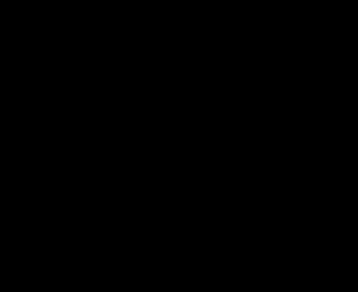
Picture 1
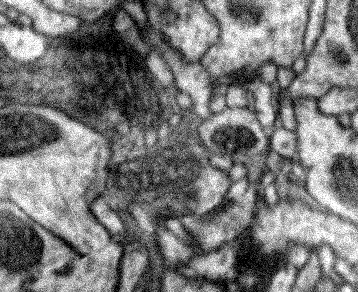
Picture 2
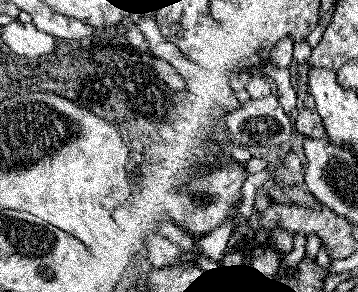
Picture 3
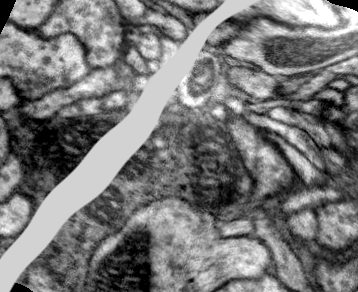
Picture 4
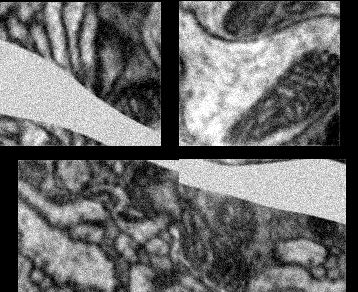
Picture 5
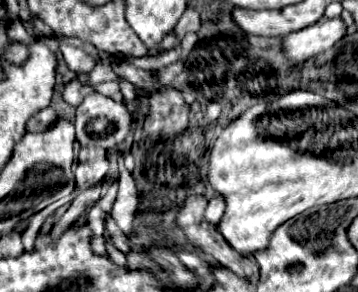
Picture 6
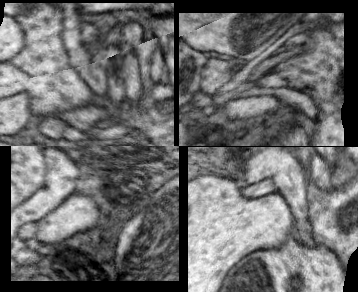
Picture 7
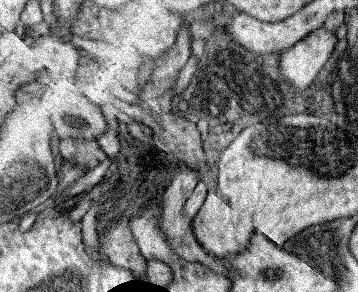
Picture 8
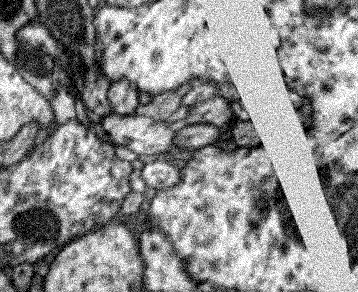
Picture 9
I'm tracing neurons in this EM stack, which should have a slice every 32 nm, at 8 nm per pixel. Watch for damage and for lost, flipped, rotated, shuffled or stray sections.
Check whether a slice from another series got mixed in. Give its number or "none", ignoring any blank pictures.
9

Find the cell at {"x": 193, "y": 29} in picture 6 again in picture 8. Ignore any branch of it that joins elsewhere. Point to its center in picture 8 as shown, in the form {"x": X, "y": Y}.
{"x": 200, "y": 30}

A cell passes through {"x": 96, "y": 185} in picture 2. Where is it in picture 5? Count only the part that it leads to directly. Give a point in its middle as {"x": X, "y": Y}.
{"x": 282, "y": 81}

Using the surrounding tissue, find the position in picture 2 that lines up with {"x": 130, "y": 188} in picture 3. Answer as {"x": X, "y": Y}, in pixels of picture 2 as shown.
{"x": 109, "y": 182}

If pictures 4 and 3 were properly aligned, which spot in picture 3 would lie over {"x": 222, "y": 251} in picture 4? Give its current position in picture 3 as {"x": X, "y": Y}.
{"x": 102, "y": 223}

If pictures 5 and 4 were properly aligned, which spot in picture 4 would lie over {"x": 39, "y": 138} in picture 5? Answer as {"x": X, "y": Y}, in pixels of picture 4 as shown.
{"x": 261, "y": 93}

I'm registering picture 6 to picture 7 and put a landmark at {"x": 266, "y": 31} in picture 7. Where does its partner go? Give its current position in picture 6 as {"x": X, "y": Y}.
{"x": 43, "y": 191}

